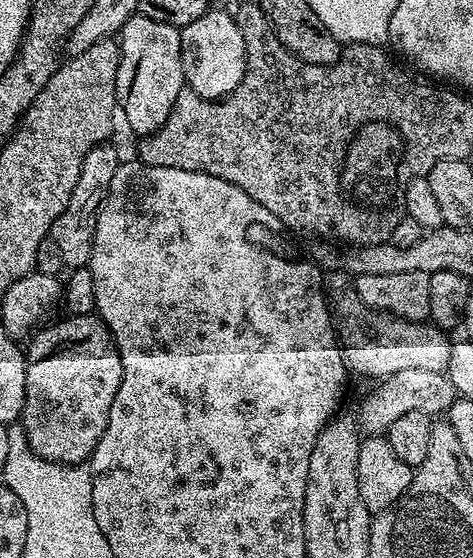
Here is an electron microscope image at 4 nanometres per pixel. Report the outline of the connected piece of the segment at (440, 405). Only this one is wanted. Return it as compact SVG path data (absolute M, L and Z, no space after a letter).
M407 368L405 372L390 374L388 377L381 379L375 386L378 387L362 402L362 418L360 417L361 429L370 436L385 435L390 426L396 424L396 420L400 420L400 416L404 416L404 412L415 410L431 416L441 415L454 403L456 397L454 385L450 383L450 378L445 372L428 372L421 368Z

